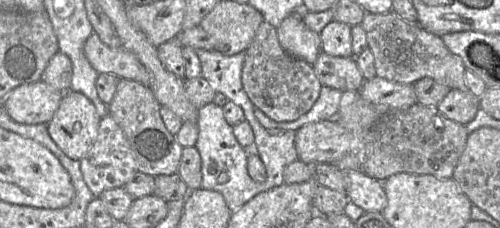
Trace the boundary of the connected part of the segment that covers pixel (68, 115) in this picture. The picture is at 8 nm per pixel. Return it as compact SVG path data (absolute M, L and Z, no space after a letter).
M65 91L47 130L53 141L71 159L80 160L98 133L101 117L83 93Z

